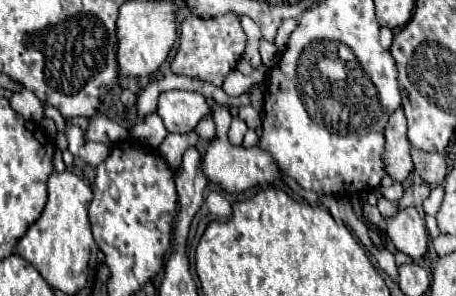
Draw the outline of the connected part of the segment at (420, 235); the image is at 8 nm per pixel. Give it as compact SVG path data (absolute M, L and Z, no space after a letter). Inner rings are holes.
M398 208L394 216L386 218L386 234L392 238L394 246L412 260L418 260L426 254L428 232L416 208Z

